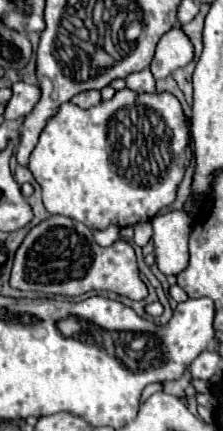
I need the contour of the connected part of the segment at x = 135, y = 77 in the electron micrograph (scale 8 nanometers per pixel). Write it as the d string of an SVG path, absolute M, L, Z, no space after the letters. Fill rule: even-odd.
M146 68L146 70L142 70L142 72L136 72L136 74L130 74L128 78L126 78L126 86L130 88L130 90L134 90L134 92L150 92L150 94L154 94L156 92L156 80L154 80L154 76L152 76L152 72Z

